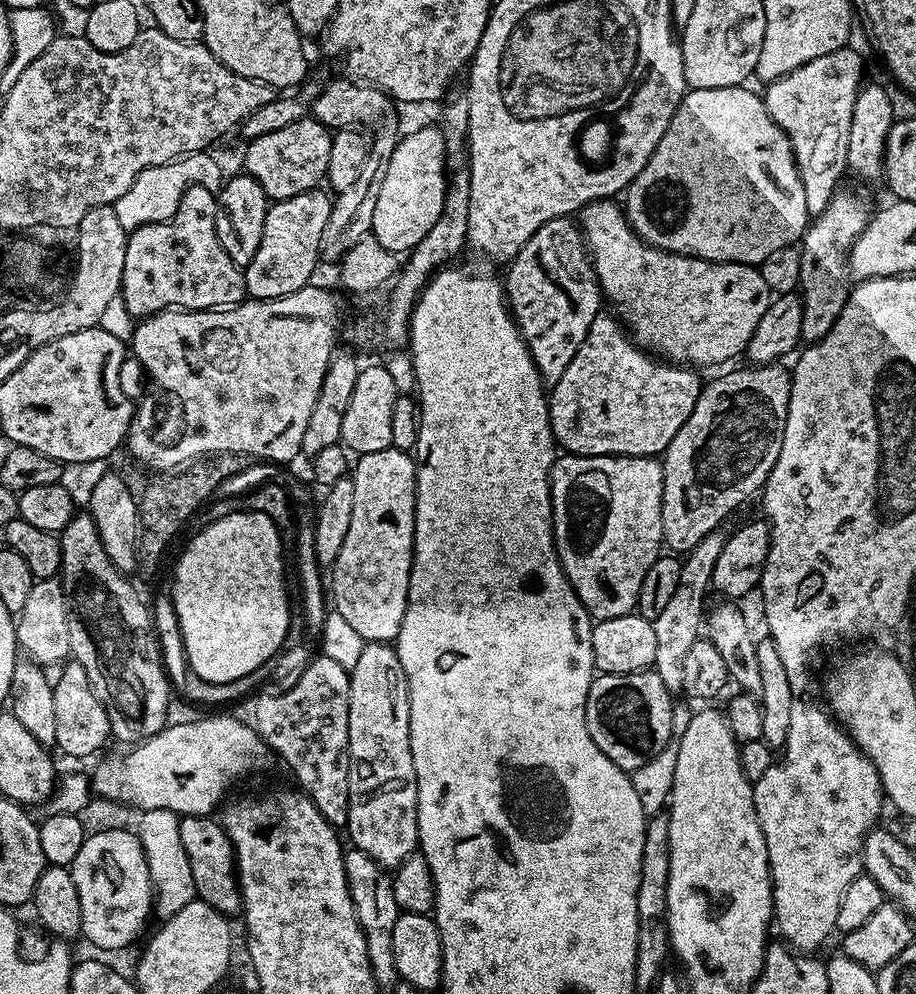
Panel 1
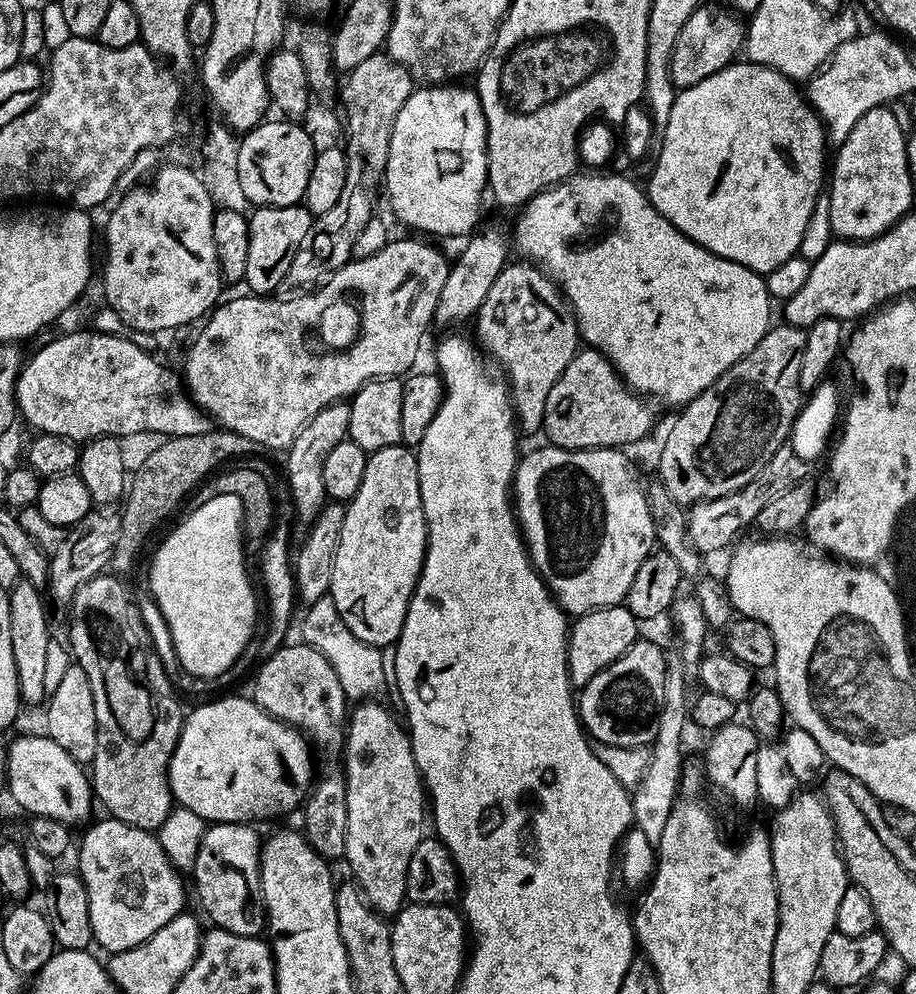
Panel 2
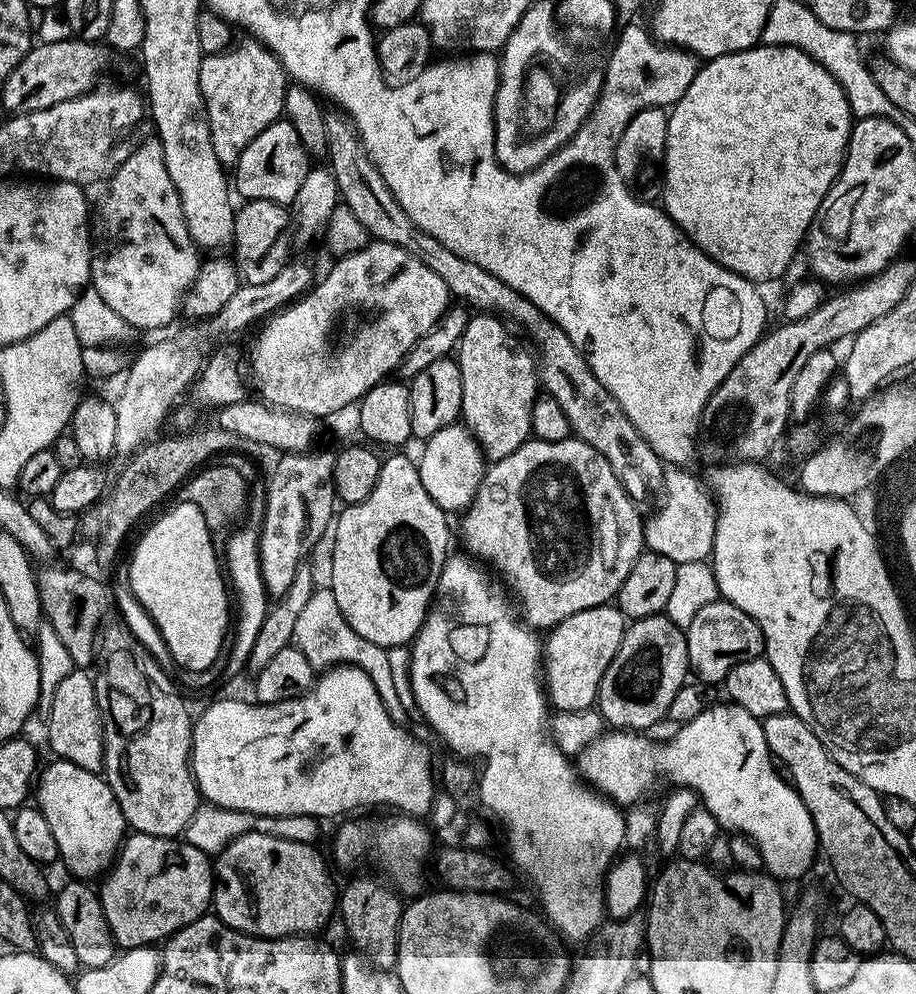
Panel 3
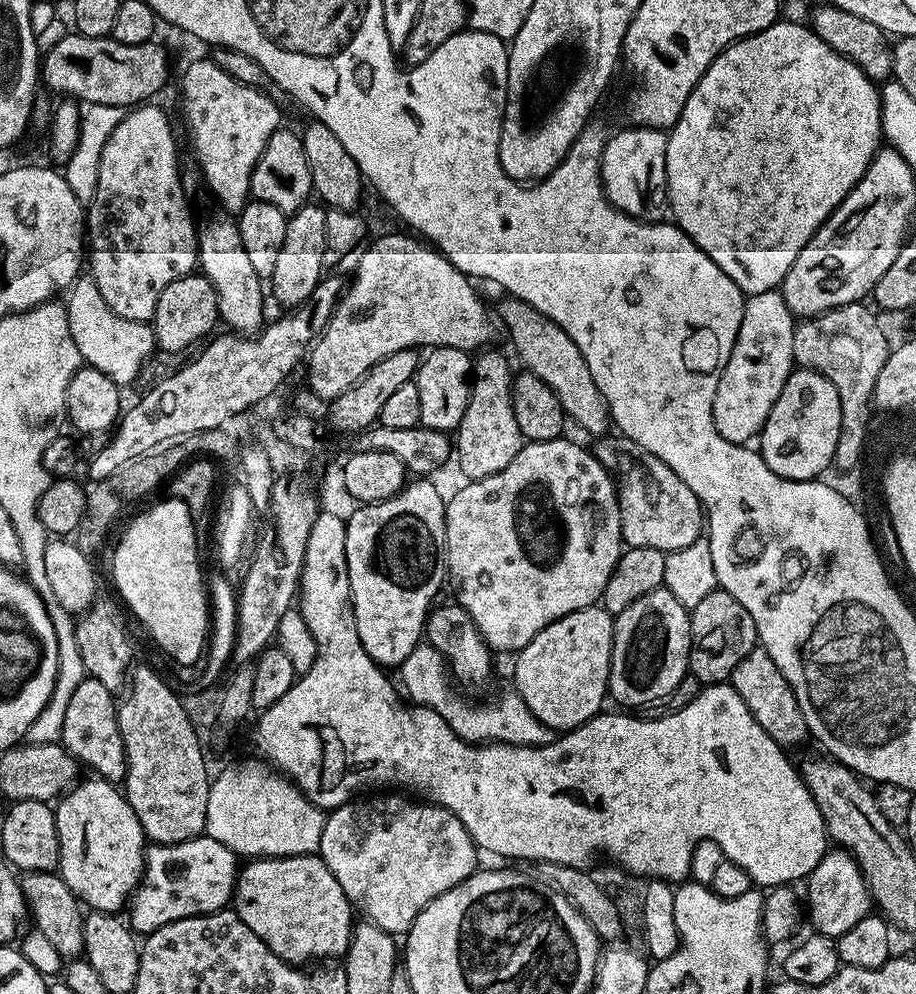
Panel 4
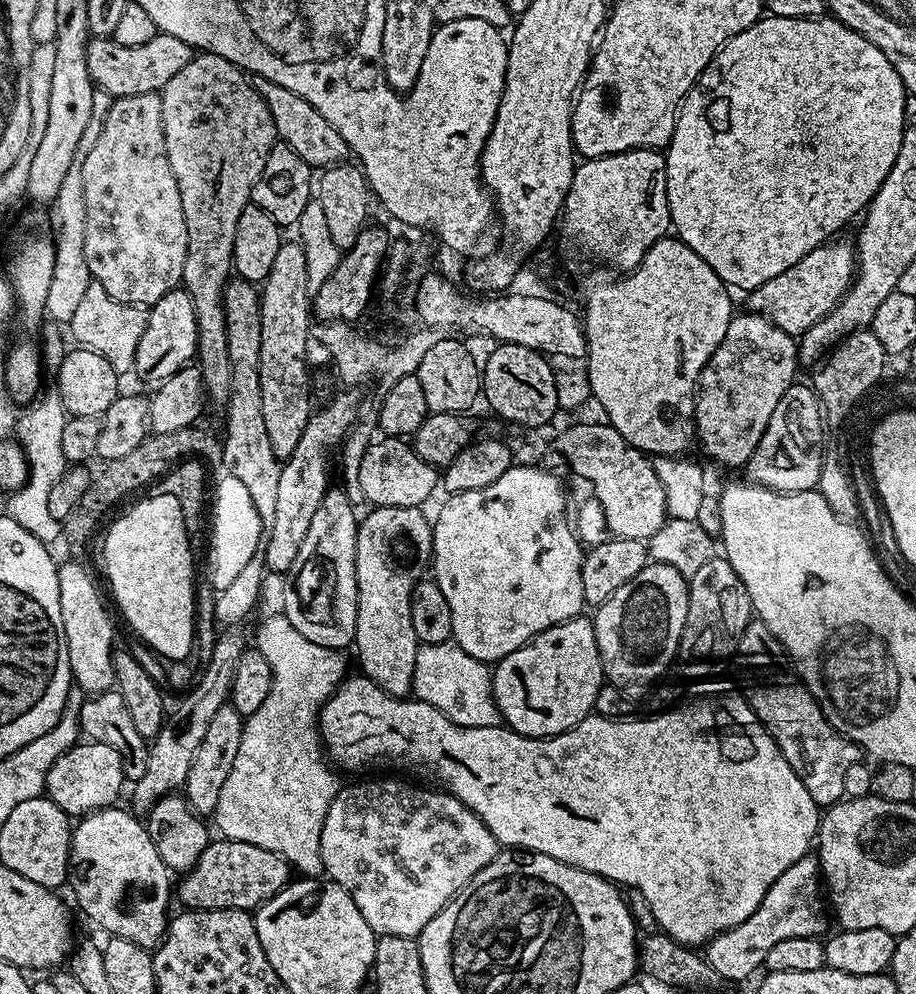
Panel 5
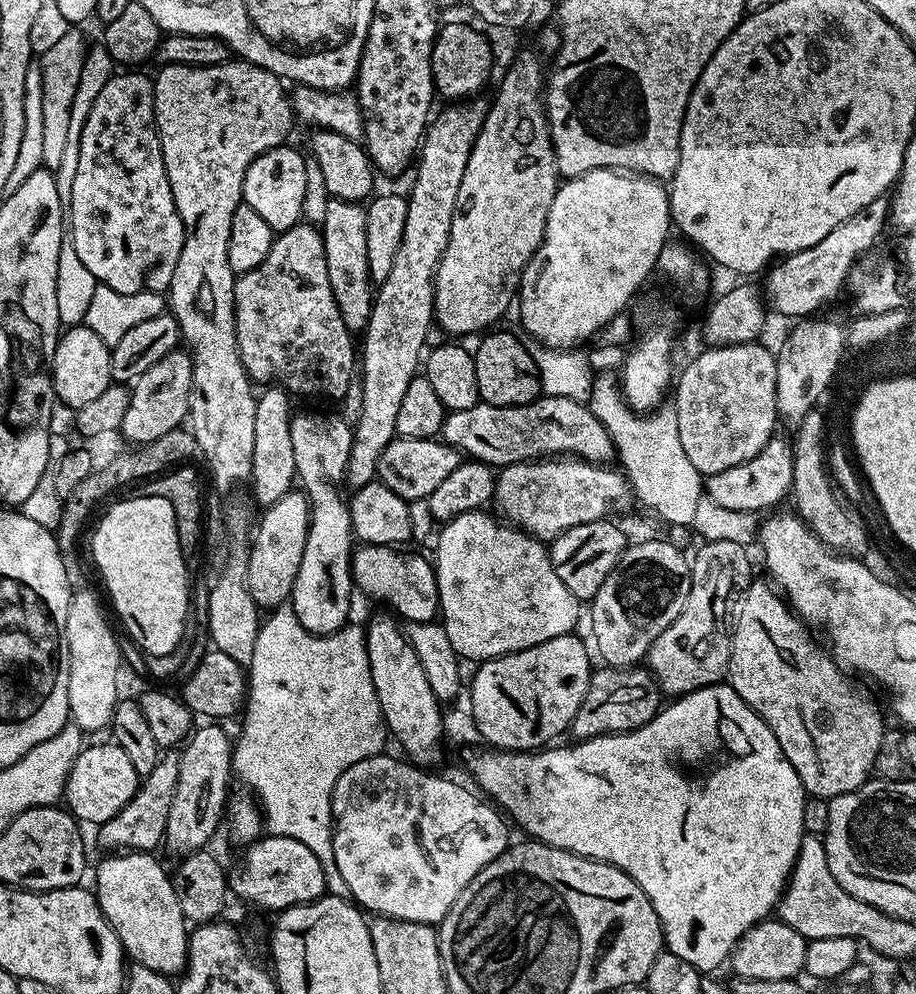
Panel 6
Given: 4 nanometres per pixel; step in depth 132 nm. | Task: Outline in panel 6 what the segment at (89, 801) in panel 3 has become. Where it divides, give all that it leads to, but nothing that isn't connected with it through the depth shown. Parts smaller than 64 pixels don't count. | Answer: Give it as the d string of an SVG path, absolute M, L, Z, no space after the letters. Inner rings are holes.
M124 850L119 854L105 856L108 857L96 868L94 895L100 903L100 913L108 919L110 926L118 934L125 953L133 961L150 966L150 970L158 970L163 976L172 978L183 973L184 966L188 963L190 928L182 914L182 906L178 906L178 894L174 894L169 869L164 869L155 860L155 855L146 852Z

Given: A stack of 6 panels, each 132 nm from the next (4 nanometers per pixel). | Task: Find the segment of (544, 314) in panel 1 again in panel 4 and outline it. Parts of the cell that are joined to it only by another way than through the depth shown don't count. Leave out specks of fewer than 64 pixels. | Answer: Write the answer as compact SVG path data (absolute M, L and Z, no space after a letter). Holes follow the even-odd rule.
M492 350L481 351L475 357L466 414L462 414L462 422L454 433L454 464L460 467L461 474L465 476L463 479L468 482L490 478L490 474L498 474L498 470L506 470L526 443L518 430L518 418L514 418L514 368L508 365L502 353L488 351Z

